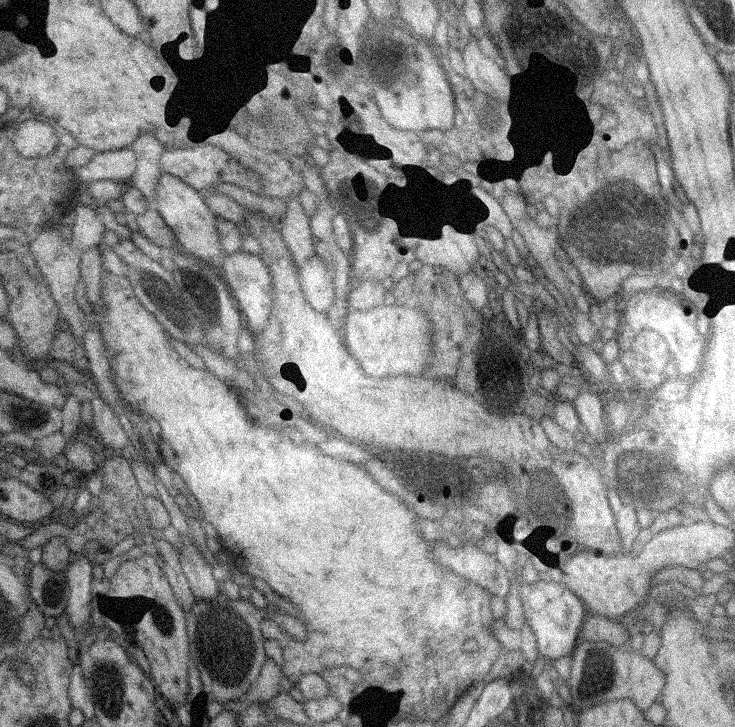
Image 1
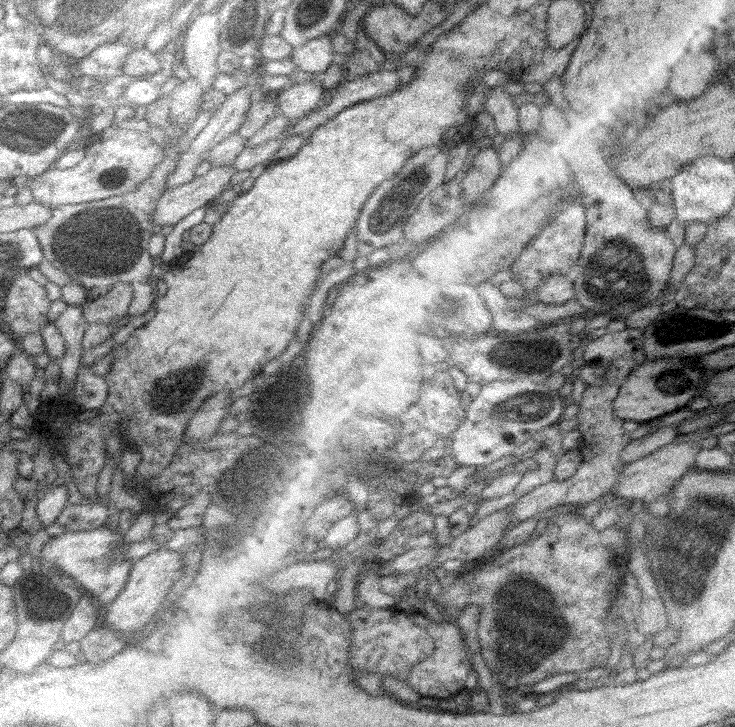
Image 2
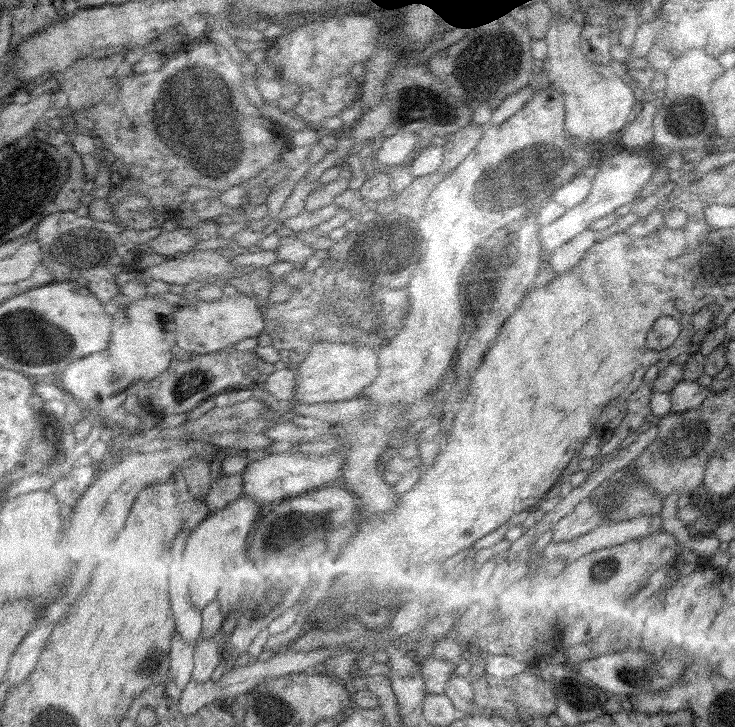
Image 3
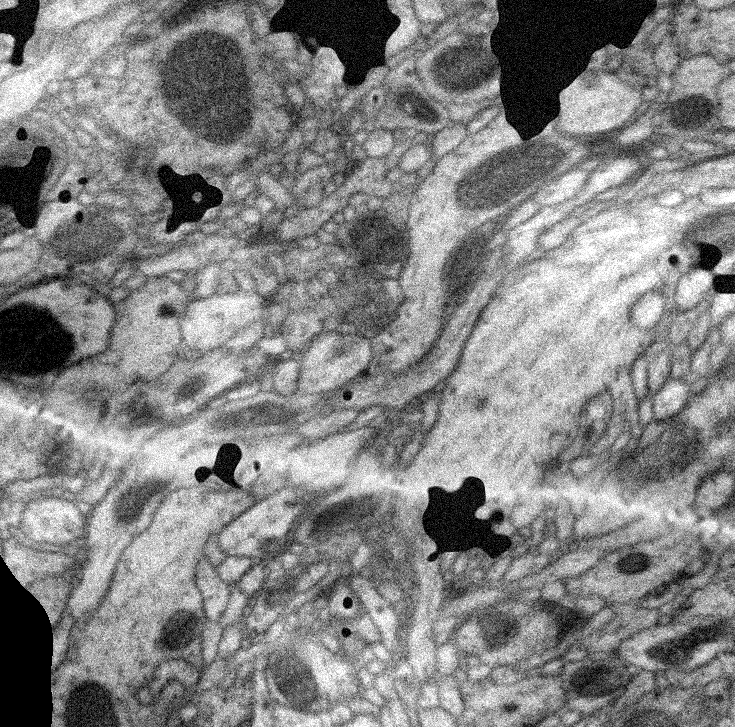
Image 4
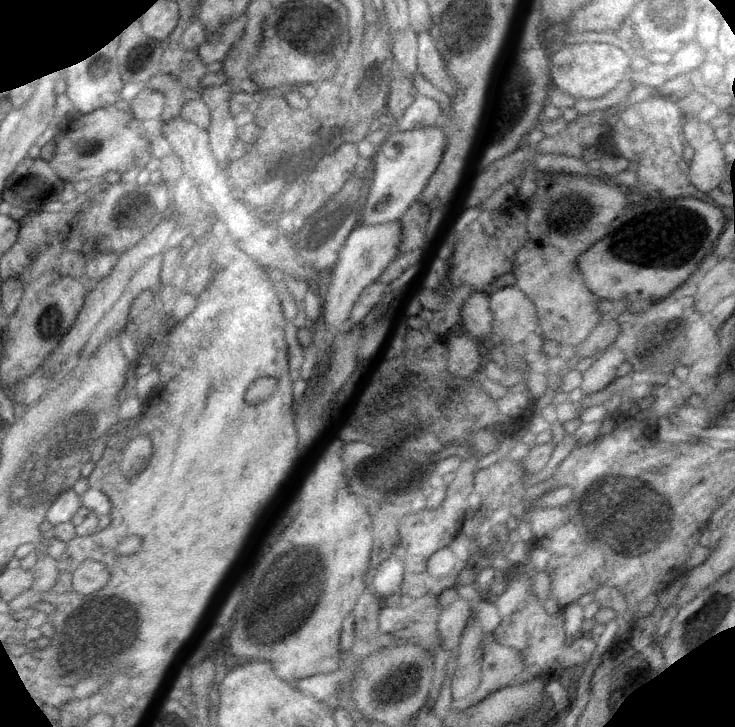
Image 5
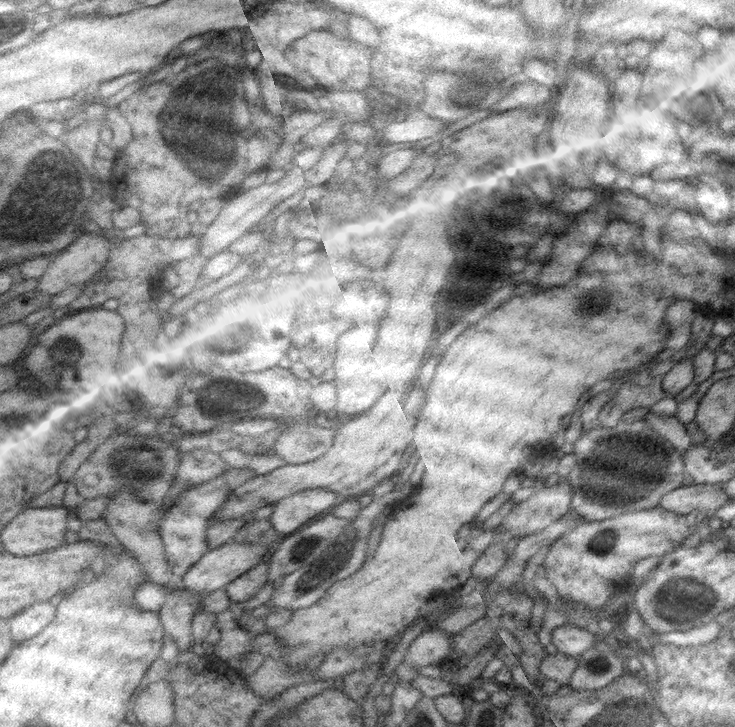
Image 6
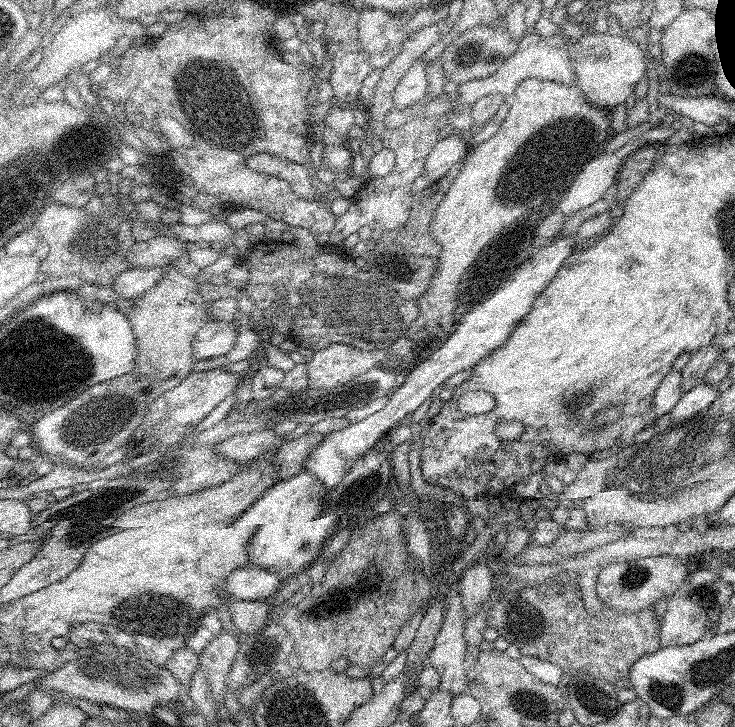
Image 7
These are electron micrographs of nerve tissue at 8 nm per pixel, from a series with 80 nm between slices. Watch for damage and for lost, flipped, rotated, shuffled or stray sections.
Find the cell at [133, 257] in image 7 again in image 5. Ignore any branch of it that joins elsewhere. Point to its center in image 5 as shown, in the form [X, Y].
[599, 375]

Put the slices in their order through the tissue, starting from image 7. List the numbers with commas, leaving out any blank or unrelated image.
7, 5, 4, 3, 1, 6, 2

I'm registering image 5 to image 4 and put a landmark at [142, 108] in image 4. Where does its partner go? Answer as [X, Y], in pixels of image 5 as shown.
[674, 469]

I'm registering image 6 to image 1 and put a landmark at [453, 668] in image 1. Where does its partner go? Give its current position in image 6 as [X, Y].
[694, 257]

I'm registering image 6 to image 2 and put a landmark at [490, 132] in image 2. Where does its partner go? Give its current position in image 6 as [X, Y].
[239, 612]

